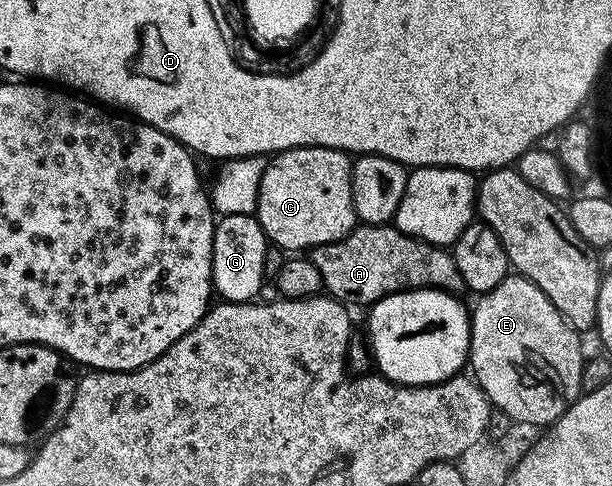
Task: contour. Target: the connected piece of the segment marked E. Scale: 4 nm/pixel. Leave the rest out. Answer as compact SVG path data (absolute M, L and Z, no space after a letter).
M507 276L477 299L470 314L468 364L491 405L515 423L545 428L581 395L580 374L586 359L579 331L526 278Z

